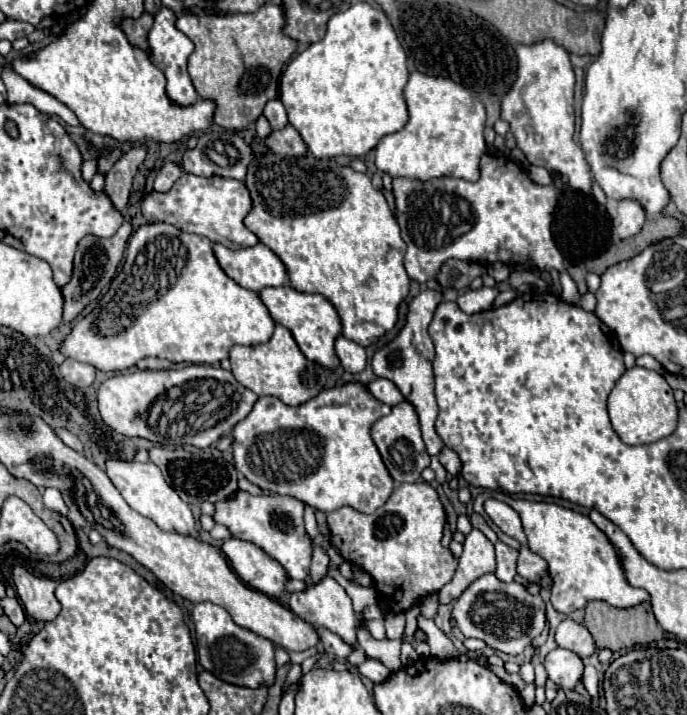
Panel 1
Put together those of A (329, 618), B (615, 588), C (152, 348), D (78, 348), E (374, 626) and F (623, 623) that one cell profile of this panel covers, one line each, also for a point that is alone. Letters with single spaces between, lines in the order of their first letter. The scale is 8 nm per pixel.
A
B
C D
E
F

